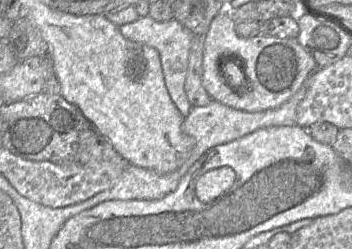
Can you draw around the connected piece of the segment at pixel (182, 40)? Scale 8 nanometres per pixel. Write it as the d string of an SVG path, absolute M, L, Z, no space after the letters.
M149 16L140 17L133 23L121 25L119 29L125 38L144 43L158 51L167 91L176 108L185 118L192 108L185 92L190 49L194 38L192 32L175 19L167 22L158 22Z

